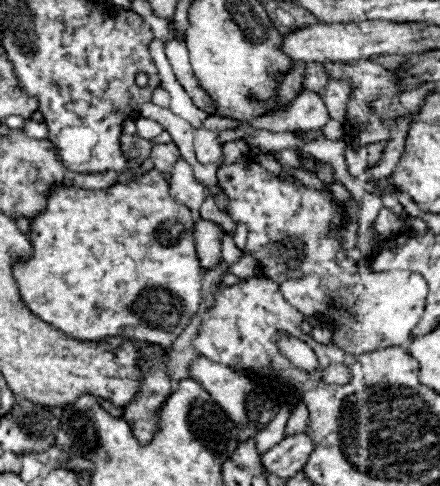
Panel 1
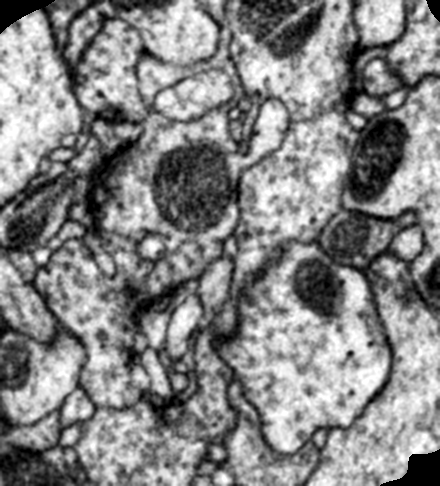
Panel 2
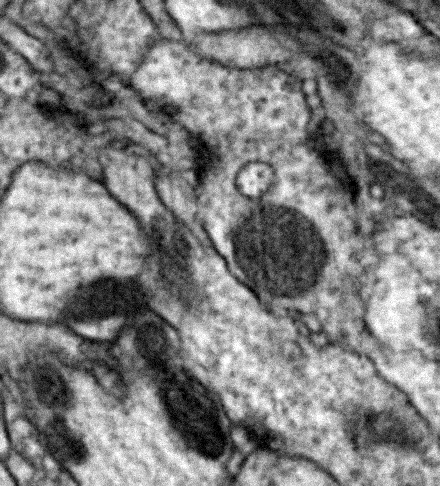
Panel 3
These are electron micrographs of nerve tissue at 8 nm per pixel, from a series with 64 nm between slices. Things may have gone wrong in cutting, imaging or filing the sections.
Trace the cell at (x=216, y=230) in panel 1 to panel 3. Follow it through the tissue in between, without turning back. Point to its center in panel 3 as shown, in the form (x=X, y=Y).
(x=179, y=196)

